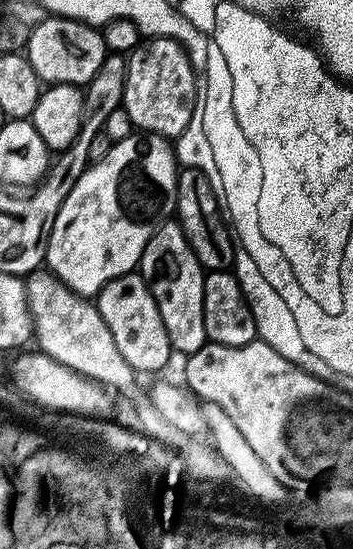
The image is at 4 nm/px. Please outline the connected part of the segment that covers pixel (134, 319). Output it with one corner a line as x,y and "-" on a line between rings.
140,274
120,275
107,281
107,285
103,285
101,292
95,296
95,304
115,339
123,360
134,371
161,371
168,365
169,355
171,356
169,338
163,329
155,297
149,292
148,282

